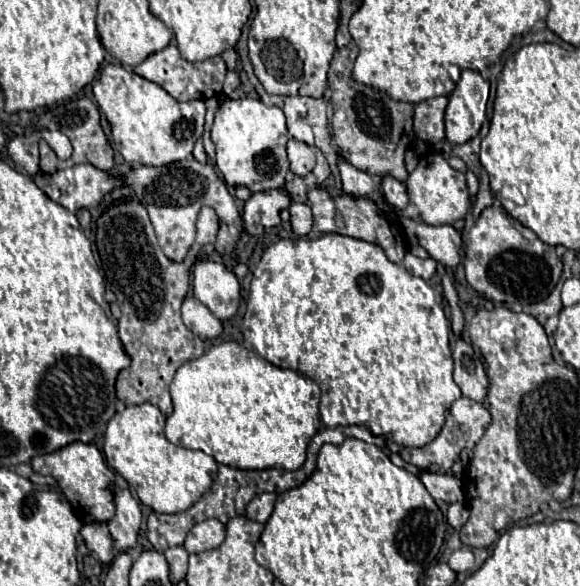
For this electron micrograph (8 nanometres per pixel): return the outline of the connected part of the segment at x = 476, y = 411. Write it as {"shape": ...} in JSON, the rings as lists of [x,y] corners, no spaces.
{"shape":[[[461,397],[461,399],[457,399],[451,405],[443,429],[439,431],[439,435],[431,443],[423,445],[423,447],[403,447],[399,451],[399,455],[401,455],[401,459],[405,463],[415,465],[419,471],[451,473],[451,465],[459,459],[461,449],[465,449],[465,447],[473,449],[477,445],[477,441],[481,439],[481,435],[485,433],[485,429],[487,429],[489,423],[491,423],[491,415],[489,415],[489,411],[481,403],[475,403],[475,401],[467,399],[467,397]]]}

